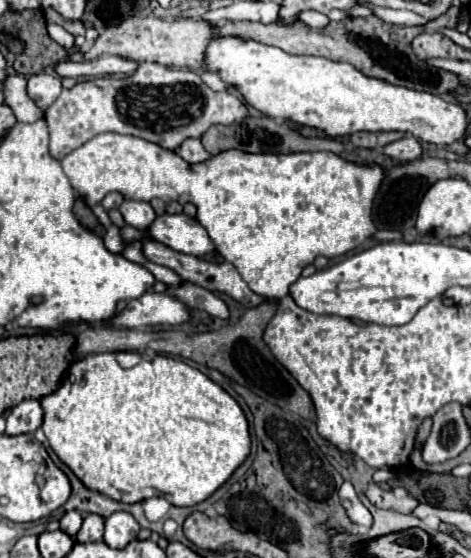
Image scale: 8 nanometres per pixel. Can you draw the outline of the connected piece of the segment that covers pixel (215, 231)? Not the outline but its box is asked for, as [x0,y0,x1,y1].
[62,133,386,297]

